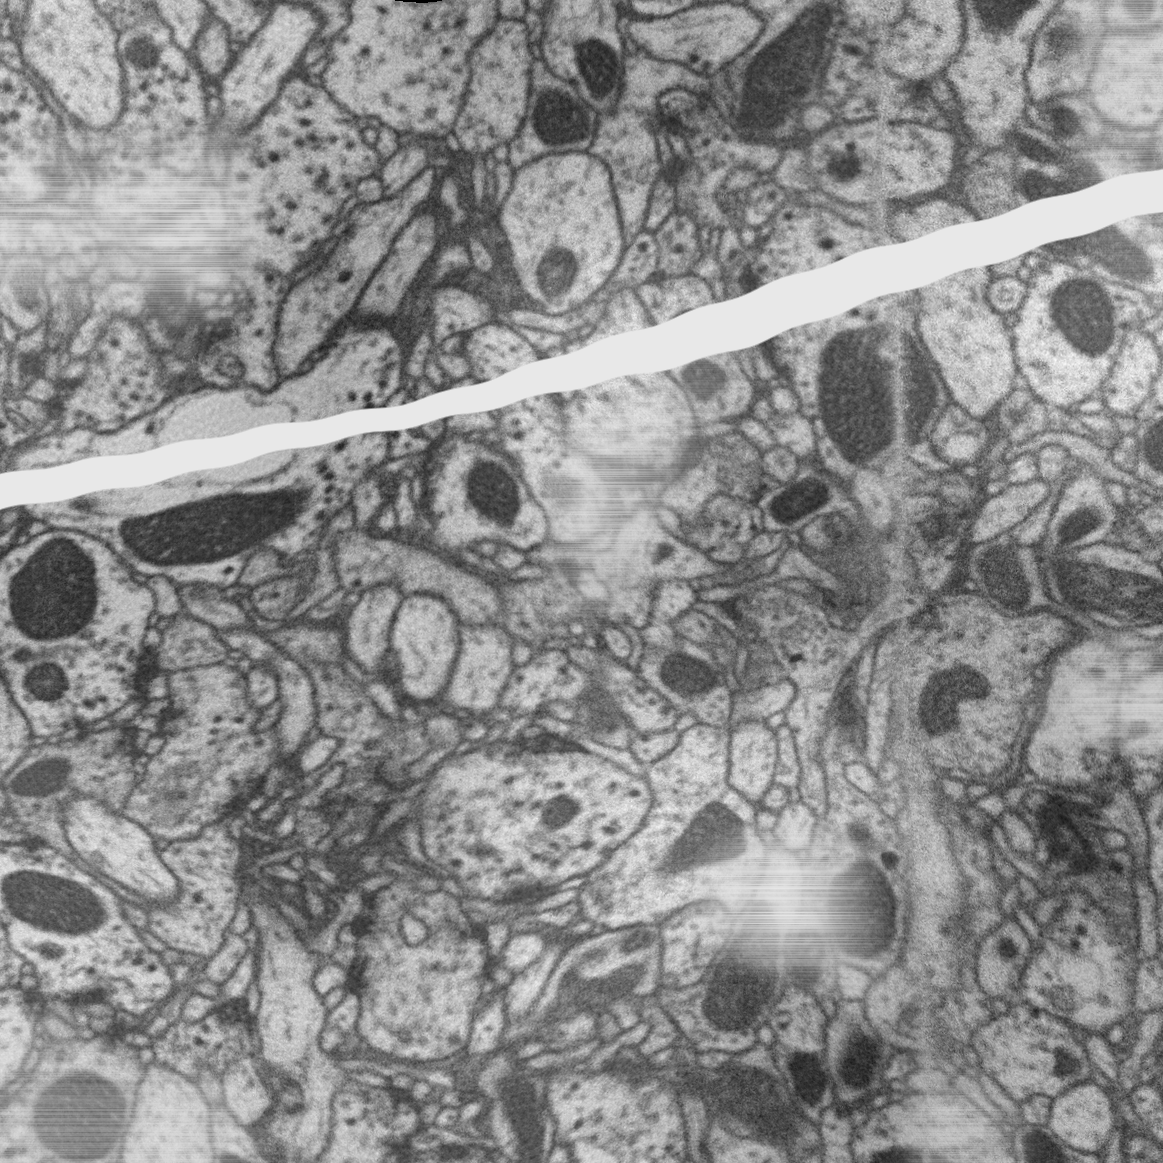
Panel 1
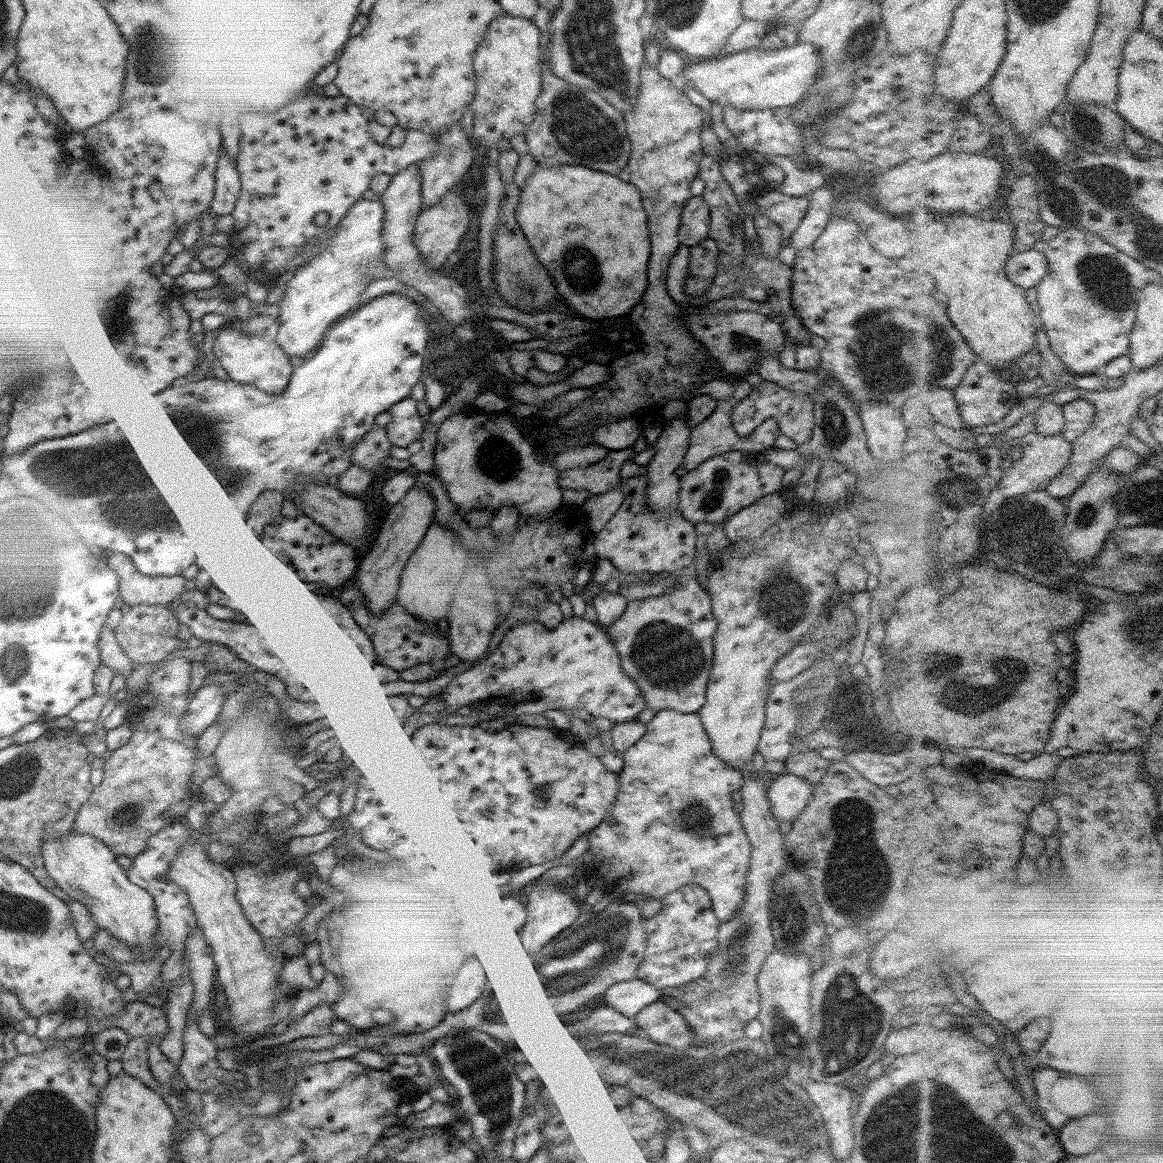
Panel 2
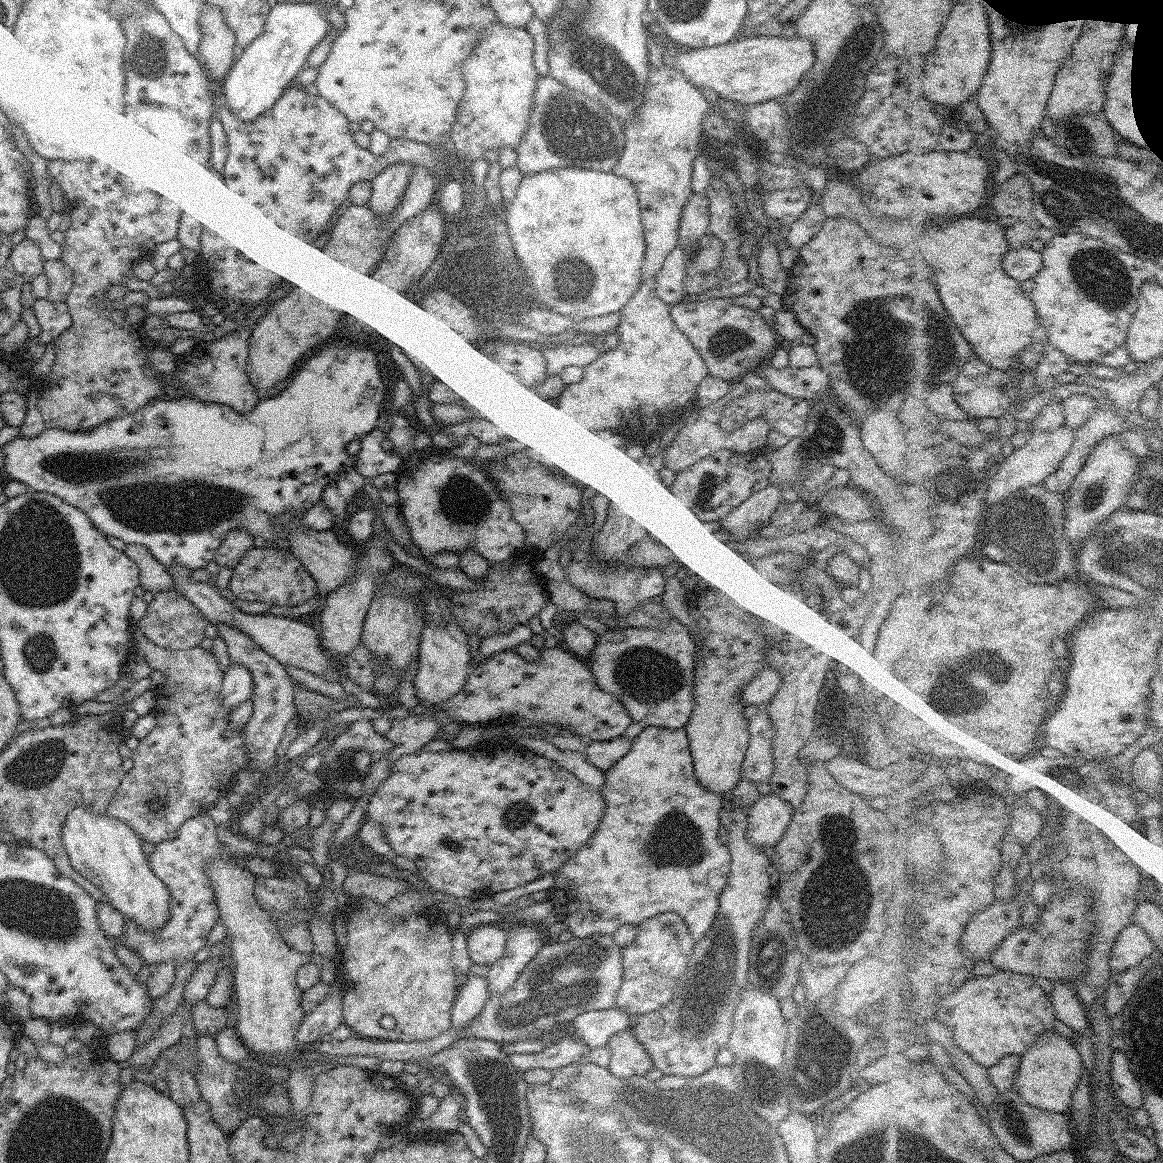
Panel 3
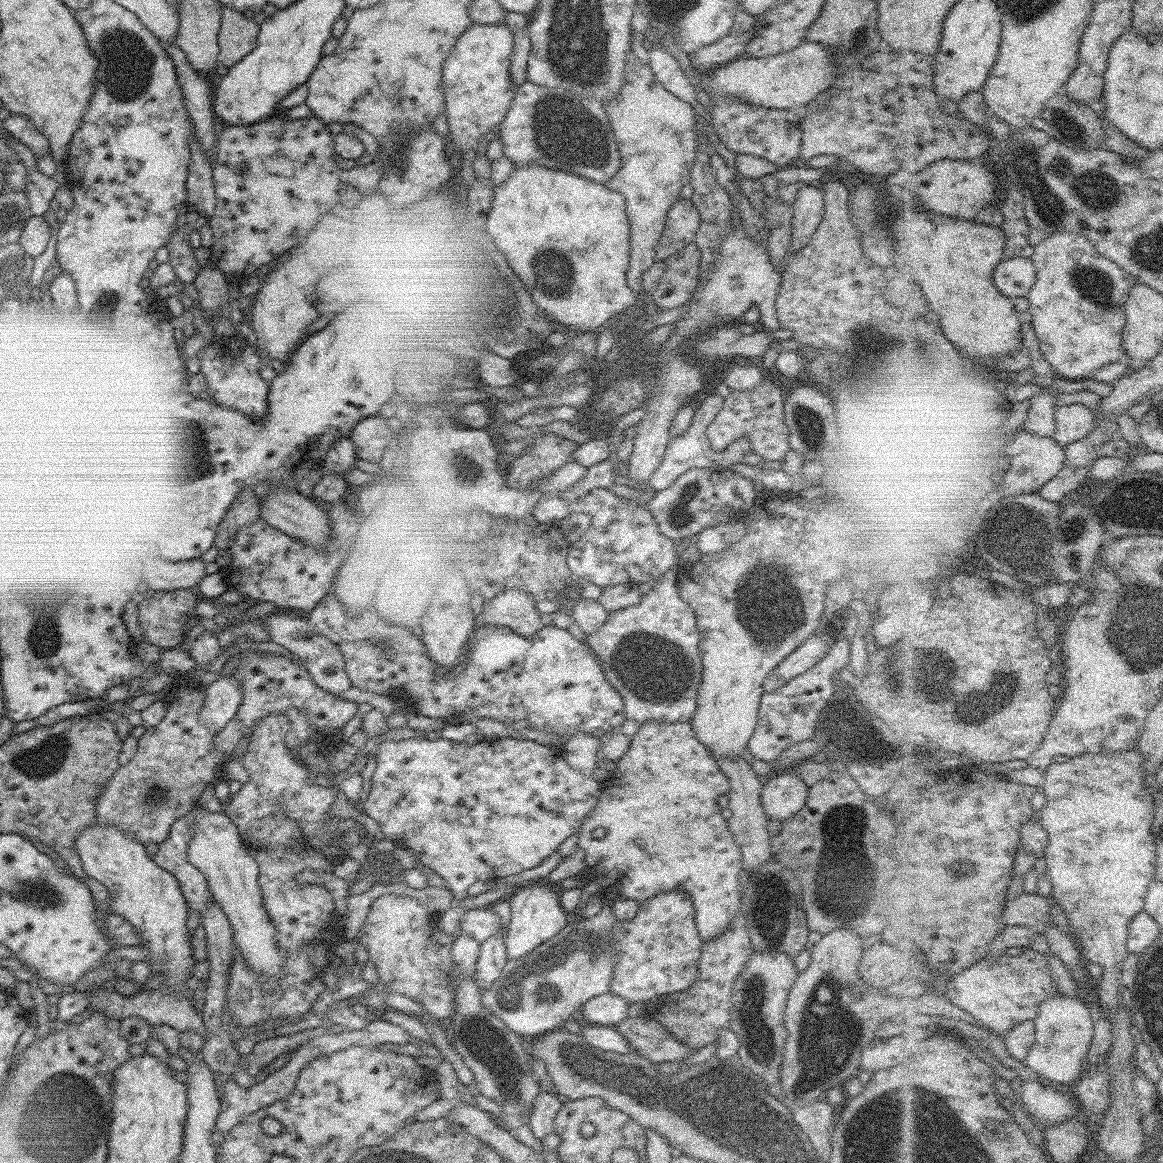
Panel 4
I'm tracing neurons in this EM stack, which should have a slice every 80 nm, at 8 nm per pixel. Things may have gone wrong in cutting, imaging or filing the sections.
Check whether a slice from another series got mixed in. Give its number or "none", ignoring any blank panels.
none

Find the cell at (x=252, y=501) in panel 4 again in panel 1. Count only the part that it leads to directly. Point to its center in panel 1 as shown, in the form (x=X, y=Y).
(x=261, y=567)

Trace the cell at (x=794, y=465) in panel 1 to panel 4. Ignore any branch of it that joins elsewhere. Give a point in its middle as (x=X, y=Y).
(x=758, y=414)

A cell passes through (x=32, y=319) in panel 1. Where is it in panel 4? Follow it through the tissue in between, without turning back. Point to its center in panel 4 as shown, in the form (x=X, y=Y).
(x=4, y=271)

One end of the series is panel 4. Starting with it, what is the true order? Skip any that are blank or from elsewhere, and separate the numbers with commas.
4, 2, 3, 1

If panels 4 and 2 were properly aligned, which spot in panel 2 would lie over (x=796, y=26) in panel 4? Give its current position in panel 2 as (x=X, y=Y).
(x=800, y=24)

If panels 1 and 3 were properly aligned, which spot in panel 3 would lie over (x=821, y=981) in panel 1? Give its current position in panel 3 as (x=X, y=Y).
(x=787, y=991)

